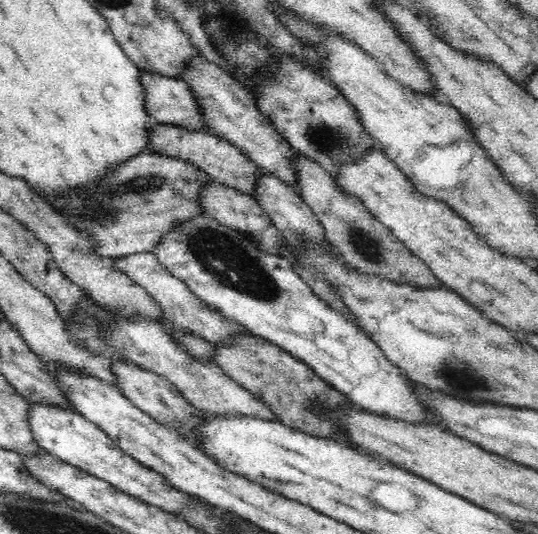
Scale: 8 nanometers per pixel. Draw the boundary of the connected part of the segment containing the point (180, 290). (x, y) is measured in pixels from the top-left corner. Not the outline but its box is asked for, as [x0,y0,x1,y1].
[112,252,247,344]

